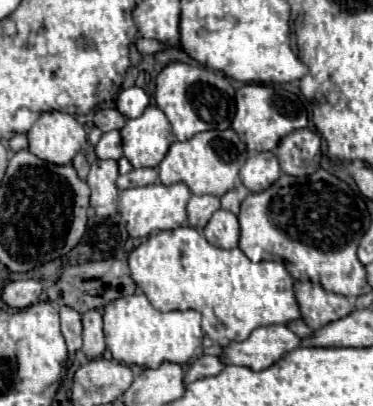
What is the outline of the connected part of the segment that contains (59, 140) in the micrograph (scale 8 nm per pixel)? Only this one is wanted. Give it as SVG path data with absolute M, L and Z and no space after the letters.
M62 111L42 113L28 131L28 151L54 165L68 165L84 141L86 133L82 125Z

